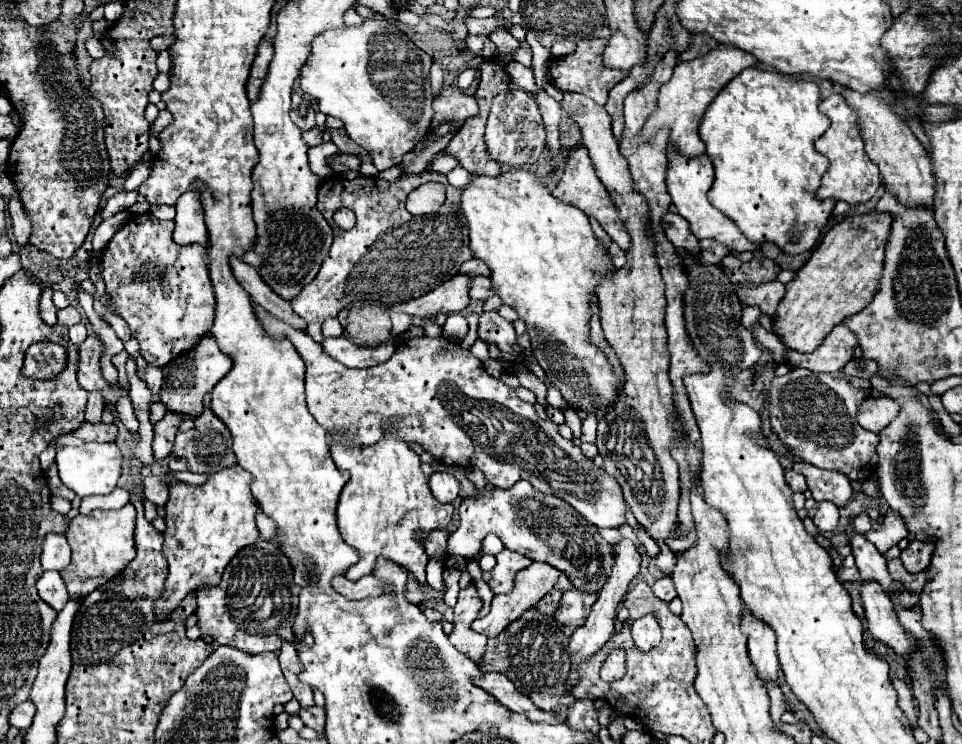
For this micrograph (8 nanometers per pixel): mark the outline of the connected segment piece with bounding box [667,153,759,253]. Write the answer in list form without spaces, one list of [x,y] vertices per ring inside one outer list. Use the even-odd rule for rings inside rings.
[[[671,153],[671,163],[667,167],[667,189],[669,189],[669,195],[671,195],[679,215],[689,221],[691,233],[697,239],[713,239],[713,241],[729,247],[731,253],[757,251],[759,245],[749,241],[729,217],[725,217],[721,211],[717,211],[709,203],[707,193],[709,193],[711,185],[713,185],[713,165],[707,159],[707,155],[701,155],[697,159],[687,159],[687,157],[681,157],[677,153]]]

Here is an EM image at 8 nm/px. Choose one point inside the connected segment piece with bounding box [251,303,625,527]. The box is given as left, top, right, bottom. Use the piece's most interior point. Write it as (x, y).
(427, 381)

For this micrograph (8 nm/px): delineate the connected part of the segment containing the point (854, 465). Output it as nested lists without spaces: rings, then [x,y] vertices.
[[[791,369],[785,377],[775,377],[767,391],[771,431],[789,449],[791,455],[821,469],[837,469],[851,481],[865,481],[877,469],[879,435],[857,423],[859,405],[869,397],[871,385],[865,379],[851,377],[843,371],[813,373]]]

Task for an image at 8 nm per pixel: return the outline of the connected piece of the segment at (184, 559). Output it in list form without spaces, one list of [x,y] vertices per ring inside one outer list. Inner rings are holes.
[[[231,465],[219,469],[219,473],[209,473],[203,485],[189,485],[175,479],[169,485],[169,501],[165,511],[167,529],[163,533],[163,553],[169,563],[169,573],[165,591],[155,603],[155,613],[159,619],[177,609],[187,593],[203,585],[219,585],[223,569],[237,555],[237,551],[259,539],[255,521],[259,507],[251,493],[251,473],[243,471],[241,465]]]

